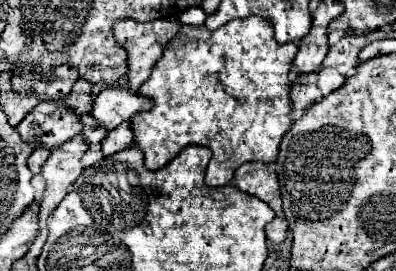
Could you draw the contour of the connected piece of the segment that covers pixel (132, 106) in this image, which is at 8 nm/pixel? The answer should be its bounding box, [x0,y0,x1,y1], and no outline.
[92,88,152,132]

